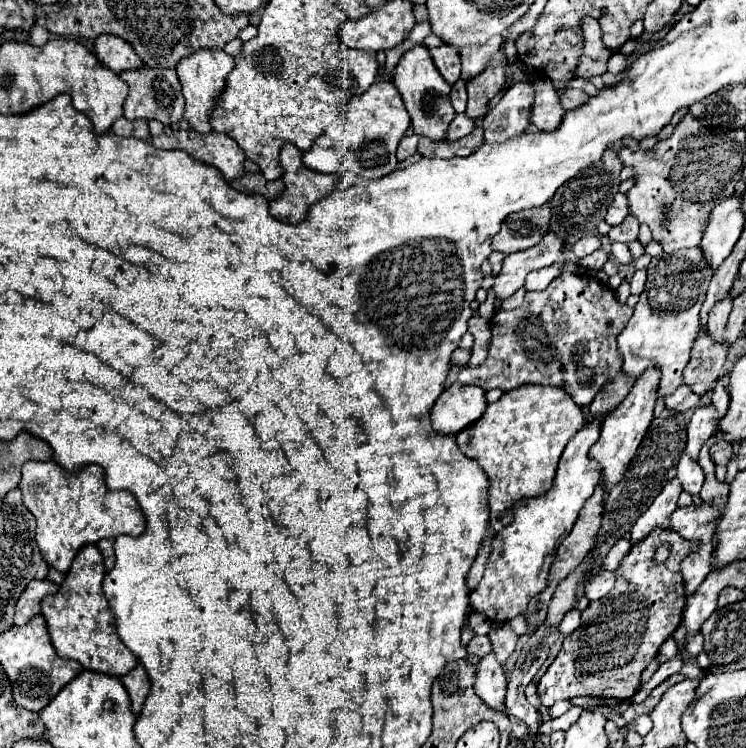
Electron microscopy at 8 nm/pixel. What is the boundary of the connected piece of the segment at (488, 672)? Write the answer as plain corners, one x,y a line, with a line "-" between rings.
489,652
487,656
483,656
479,668
477,668
477,680
475,680
475,694
479,698
483,698
483,702
487,702
493,710
499,712
507,712
503,700
505,700
505,690
507,690
507,678
505,672
501,668
501,664
497,662
495,654

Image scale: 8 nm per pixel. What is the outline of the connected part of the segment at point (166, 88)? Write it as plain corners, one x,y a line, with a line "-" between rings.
139,68
119,76
129,86
129,94
123,104
123,116
127,120
159,120
163,126
175,126
183,118
185,98
181,92
179,78
175,70
151,70

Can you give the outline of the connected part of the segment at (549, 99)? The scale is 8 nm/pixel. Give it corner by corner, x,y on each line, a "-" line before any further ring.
539,76
535,80
533,82
535,98
530,122
545,132
557,130
565,116
565,110
561,108
561,102
559,102
559,94
553,82
546,76

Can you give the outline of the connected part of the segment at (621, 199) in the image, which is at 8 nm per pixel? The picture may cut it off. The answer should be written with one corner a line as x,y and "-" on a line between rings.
617,194
617,196
615,196
615,200
613,200
613,204
611,204
611,206
609,206
609,210
607,210
605,222
607,222
609,226
617,226
617,224
621,224
621,222
625,220
627,212
629,212
627,196
625,196
625,194

